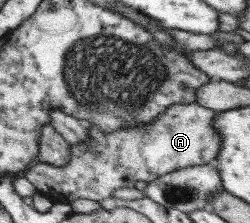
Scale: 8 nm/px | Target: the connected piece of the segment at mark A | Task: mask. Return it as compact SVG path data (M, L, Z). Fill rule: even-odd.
M196 102L178 103L169 106L146 126L105 132L92 124L88 126L91 140L72 145L73 157L65 166L35 162L24 172L24 177L52 203L69 203L76 199L100 203L112 198L117 189L136 187L136 181L149 183L183 167L213 162L220 147L220 136L214 126L216 113Z

